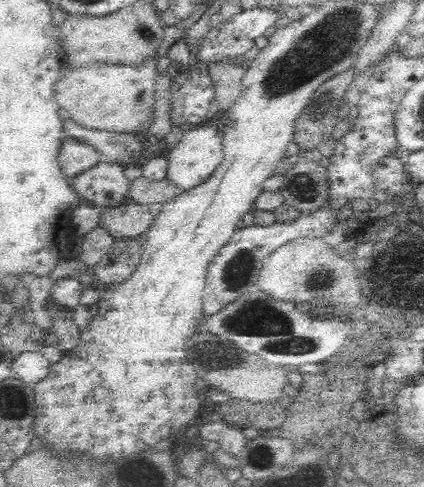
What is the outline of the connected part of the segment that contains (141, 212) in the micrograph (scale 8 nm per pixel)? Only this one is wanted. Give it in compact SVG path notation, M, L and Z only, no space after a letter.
M122 203L113 208L103 209L101 223L112 237L122 238L140 237L148 231L155 216L150 213L146 204Z

